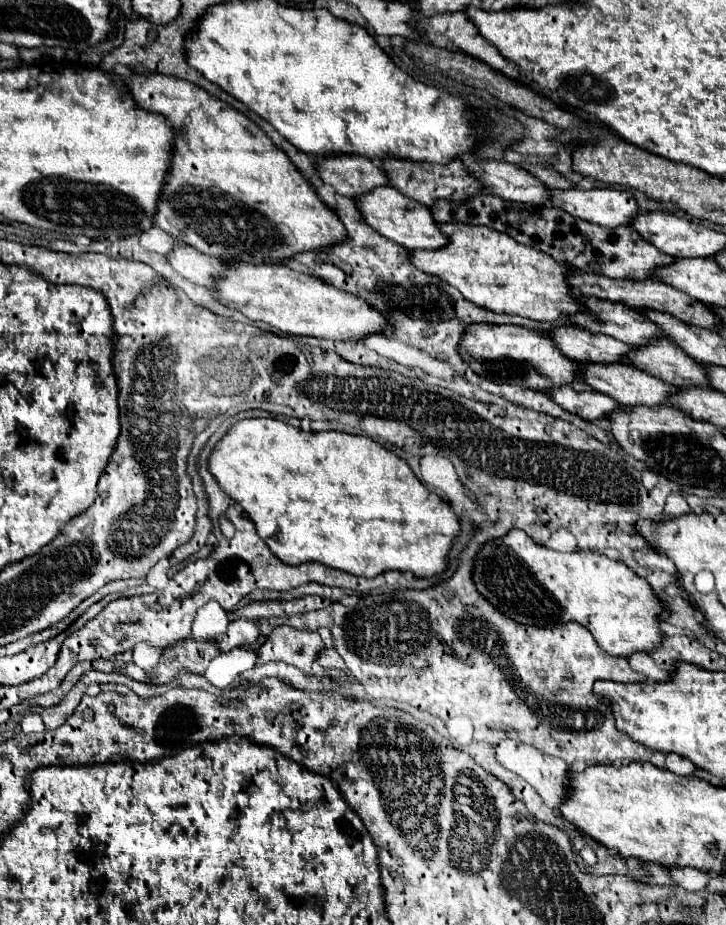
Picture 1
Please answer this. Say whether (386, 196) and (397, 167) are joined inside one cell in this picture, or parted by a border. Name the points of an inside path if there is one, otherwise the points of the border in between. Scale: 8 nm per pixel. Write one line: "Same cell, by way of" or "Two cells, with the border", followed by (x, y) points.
Two cells, with the border (388, 185), (396, 188), (403, 196), (408, 196), (430, 207)

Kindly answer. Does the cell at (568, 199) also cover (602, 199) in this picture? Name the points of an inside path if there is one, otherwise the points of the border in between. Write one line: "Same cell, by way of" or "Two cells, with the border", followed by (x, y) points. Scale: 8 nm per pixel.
Same cell, by way of (597, 205)

